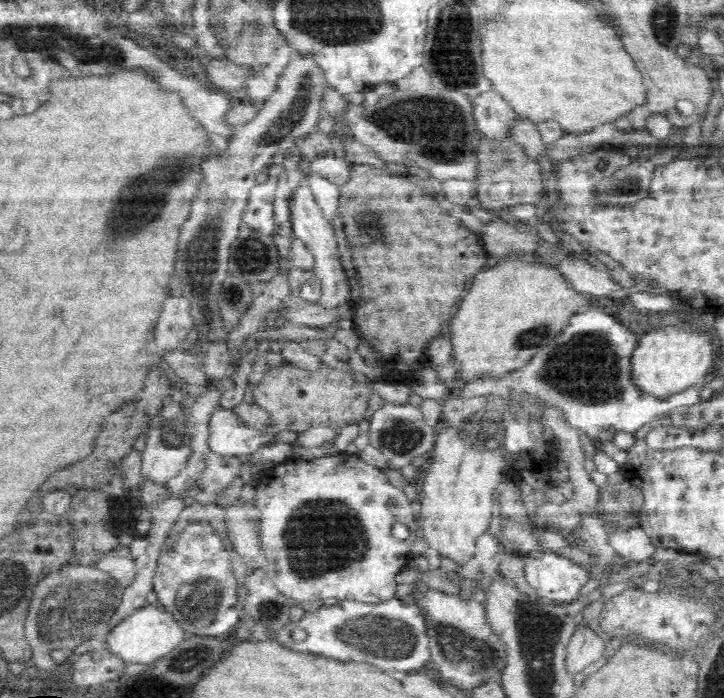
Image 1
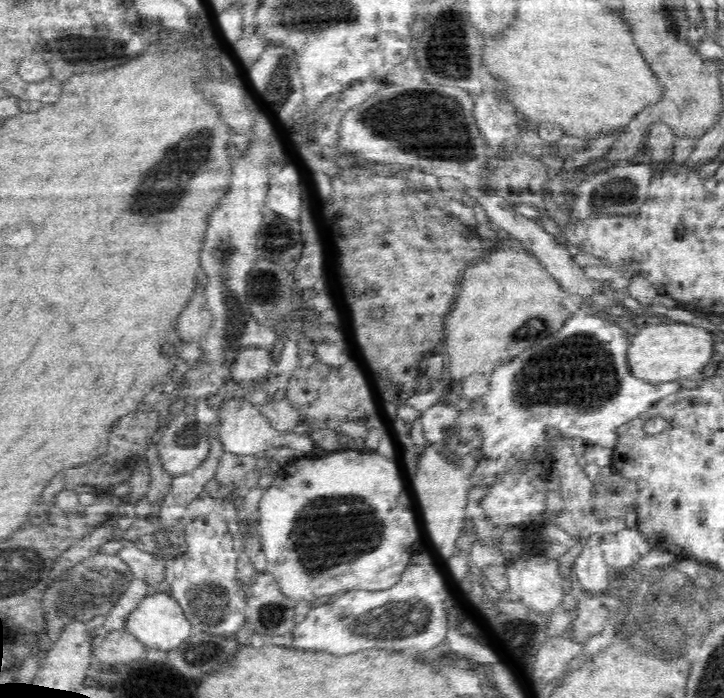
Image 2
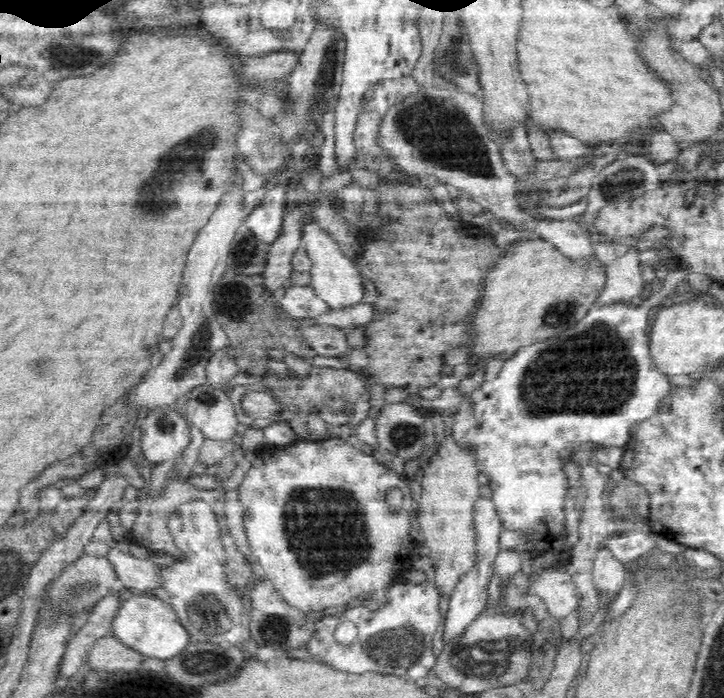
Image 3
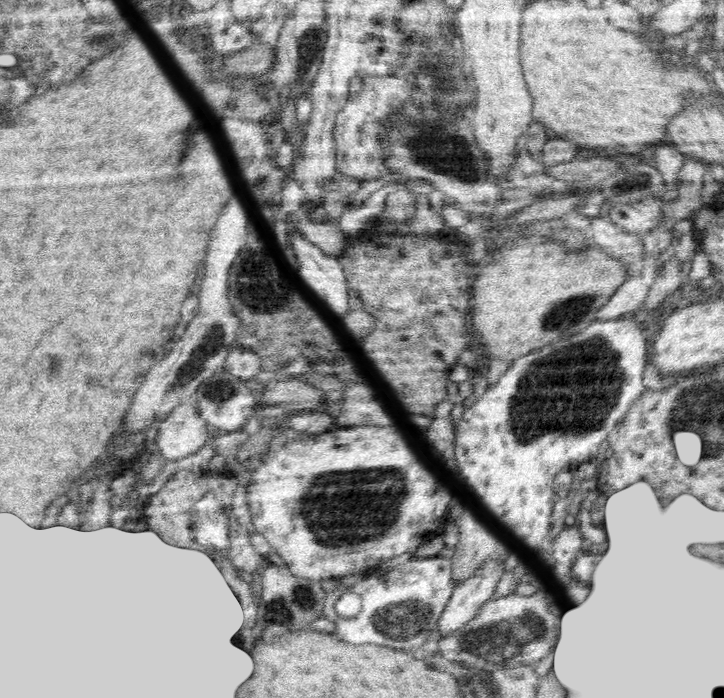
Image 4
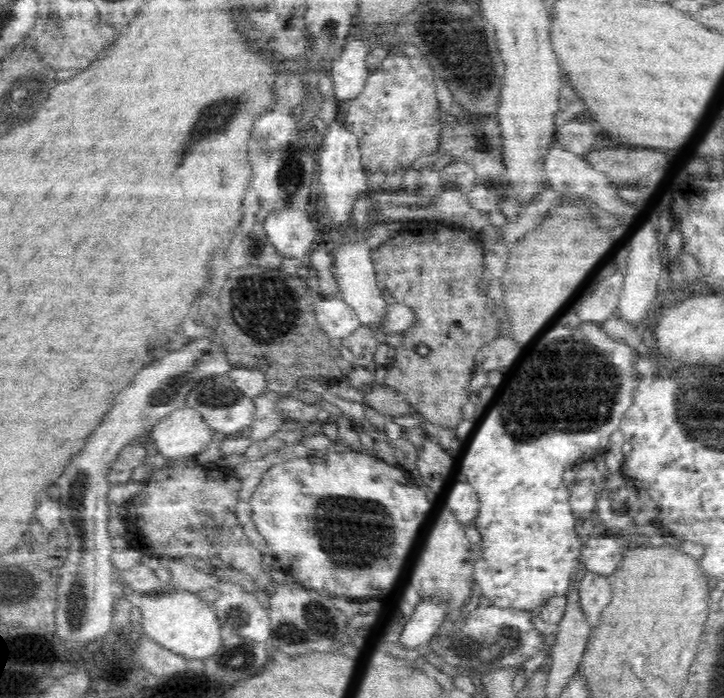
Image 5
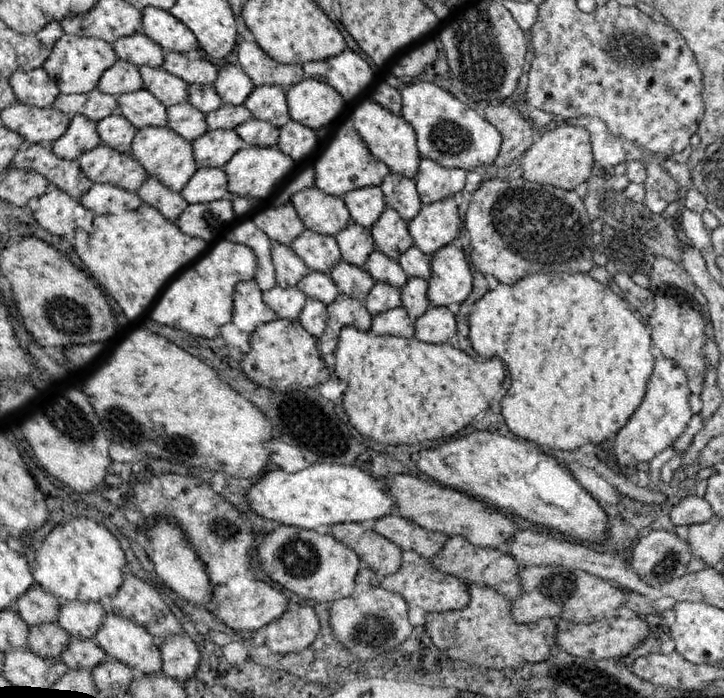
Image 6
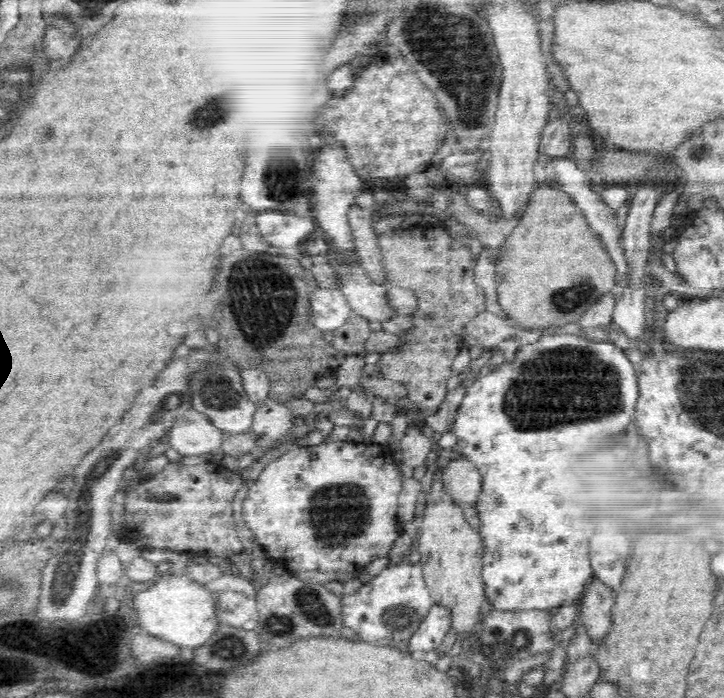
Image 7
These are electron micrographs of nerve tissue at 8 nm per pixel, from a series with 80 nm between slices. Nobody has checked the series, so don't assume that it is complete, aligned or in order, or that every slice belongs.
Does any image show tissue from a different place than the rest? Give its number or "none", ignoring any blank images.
6

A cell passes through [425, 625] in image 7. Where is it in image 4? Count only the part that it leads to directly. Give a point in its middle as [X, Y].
[467, 600]

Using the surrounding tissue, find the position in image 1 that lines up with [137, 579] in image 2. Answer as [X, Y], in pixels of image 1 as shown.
[127, 589]

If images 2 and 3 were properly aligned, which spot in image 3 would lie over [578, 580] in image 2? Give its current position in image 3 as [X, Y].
[592, 575]

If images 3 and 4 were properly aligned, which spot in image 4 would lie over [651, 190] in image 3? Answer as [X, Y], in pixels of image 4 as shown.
[665, 193]

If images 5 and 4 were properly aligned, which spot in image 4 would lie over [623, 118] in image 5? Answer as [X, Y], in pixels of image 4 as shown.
[594, 132]

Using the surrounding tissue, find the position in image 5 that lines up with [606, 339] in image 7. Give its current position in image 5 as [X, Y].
[604, 336]

